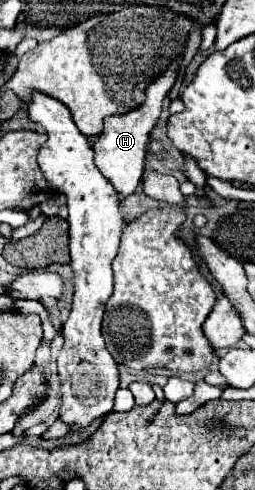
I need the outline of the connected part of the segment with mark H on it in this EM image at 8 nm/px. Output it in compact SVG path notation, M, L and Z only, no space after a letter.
M181 55L179 59L173 59L173 63L169 63L169 67L165 67L165 71L161 75L157 75L157 79L153 79L153 83L149 83L149 87L145 89L145 103L141 103L141 107L127 111L123 115L111 115L103 119L103 133L97 137L93 151L95 151L95 165L101 171L101 175L115 187L119 199L125 199L127 195L131 195L137 185L141 183L141 175L145 171L145 153L147 153L147 143L151 137L151 131L159 119L161 107L163 107L163 99L167 97L167 93L171 91L175 79L177 79L177 71L179 71L179 63L181 63Z

